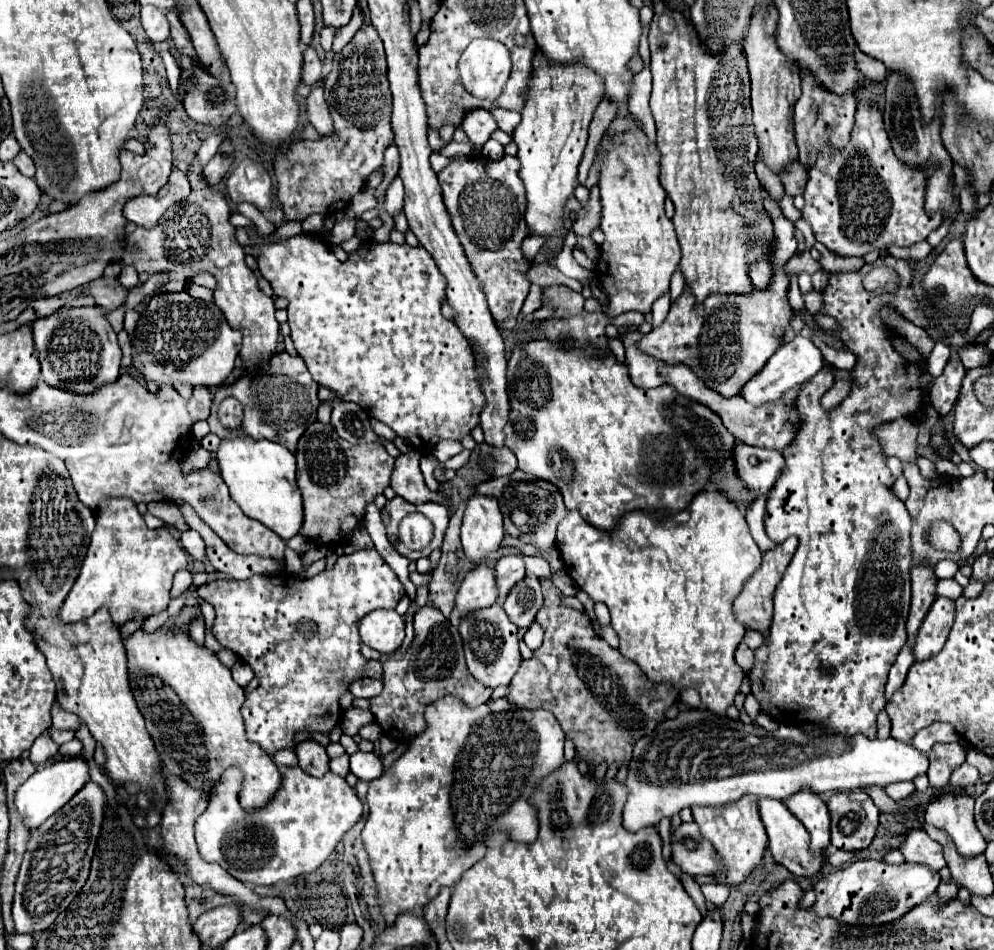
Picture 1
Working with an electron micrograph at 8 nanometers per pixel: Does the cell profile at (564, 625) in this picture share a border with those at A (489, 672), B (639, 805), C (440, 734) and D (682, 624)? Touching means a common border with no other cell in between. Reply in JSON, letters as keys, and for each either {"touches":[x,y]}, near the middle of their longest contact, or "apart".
{"A":{"touches":[515,673]},"B":{"touches":[642,737]},"C":{"touches":[537,709]},"D":{"touches":[645,675]}}

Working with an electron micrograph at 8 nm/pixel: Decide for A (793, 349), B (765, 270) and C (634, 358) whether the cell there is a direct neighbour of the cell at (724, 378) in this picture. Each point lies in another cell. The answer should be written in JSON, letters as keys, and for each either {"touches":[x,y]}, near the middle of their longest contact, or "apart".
{"A":{"touches":[762,368]},"B":{"touches":[771,279]},"C":{"touches":[644,351]}}

